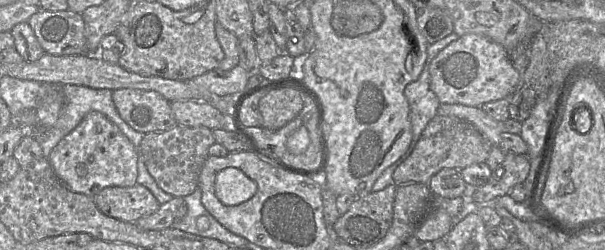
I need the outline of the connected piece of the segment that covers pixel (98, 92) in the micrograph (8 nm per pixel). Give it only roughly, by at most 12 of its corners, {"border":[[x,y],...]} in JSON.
{"border":[[60,85],[66,99],[55,126],[35,136],[48,159],[86,114],[109,118],[138,149],[144,134],[119,115],[110,89]]}

